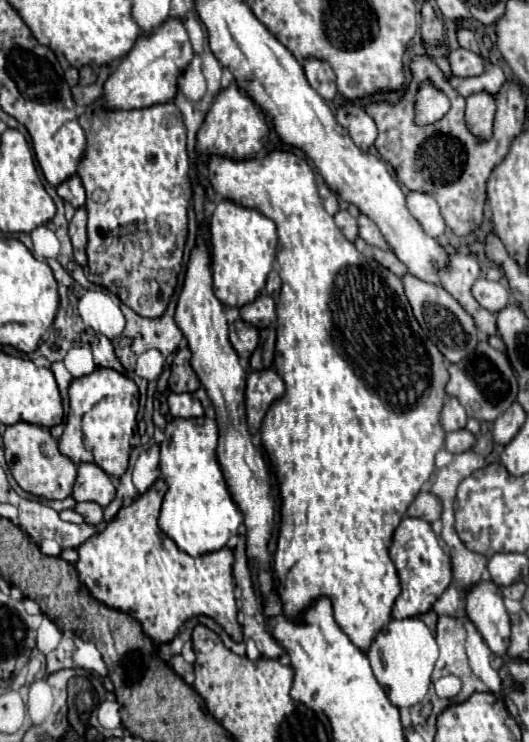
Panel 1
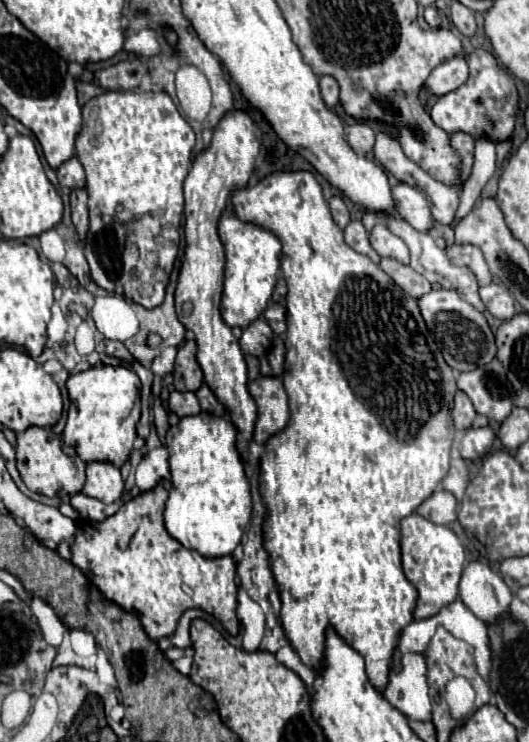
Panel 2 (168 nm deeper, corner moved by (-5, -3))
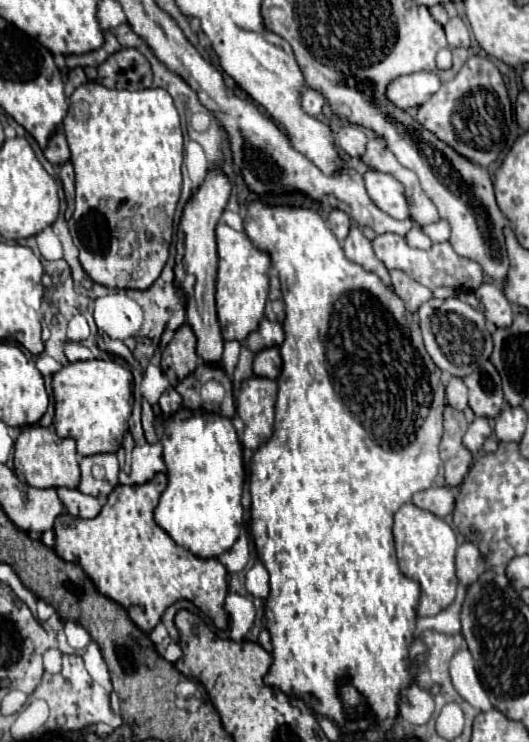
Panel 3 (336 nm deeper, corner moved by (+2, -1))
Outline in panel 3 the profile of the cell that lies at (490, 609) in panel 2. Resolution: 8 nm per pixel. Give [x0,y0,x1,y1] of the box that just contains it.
[456,542,486,586]

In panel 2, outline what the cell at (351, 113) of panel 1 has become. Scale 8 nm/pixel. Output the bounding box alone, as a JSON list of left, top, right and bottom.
[345,122,375,156]

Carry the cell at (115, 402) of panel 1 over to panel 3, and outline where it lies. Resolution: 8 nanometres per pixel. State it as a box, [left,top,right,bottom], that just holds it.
[52,360,132,456]

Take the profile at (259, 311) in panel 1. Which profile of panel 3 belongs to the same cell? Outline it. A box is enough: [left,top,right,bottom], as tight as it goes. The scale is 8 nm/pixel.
[266,300,284,322]

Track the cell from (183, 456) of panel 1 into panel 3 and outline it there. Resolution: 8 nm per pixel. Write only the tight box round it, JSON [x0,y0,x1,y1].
[154,408,244,558]

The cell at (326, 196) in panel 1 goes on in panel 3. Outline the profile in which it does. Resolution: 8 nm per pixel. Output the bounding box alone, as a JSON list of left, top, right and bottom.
[328,210,350,242]

